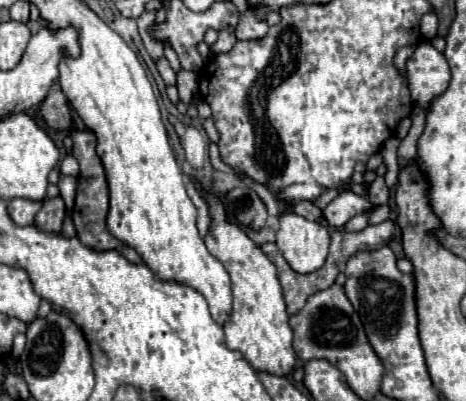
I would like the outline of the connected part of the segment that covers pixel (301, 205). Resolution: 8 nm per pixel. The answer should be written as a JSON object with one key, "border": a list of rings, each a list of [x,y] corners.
{"border":[[[297,202],[295,206],[291,206],[291,210],[307,220],[313,220],[313,222],[321,222],[323,220],[323,210],[317,208],[313,202]]]}

